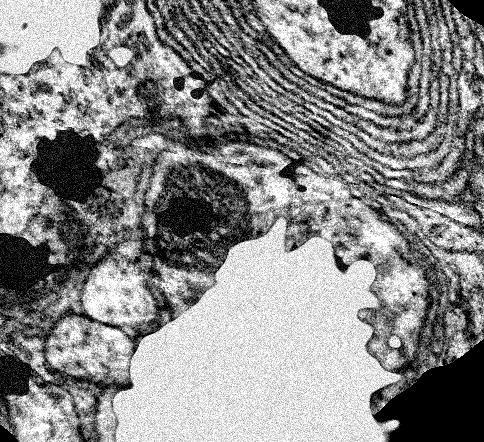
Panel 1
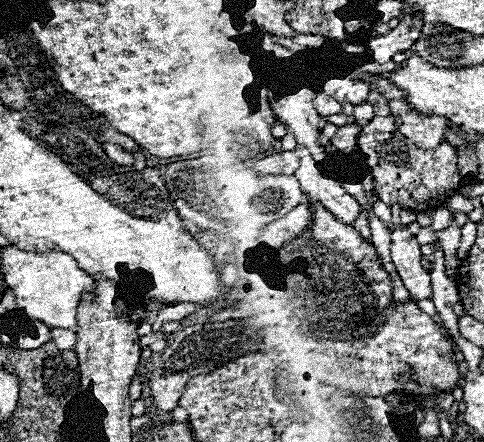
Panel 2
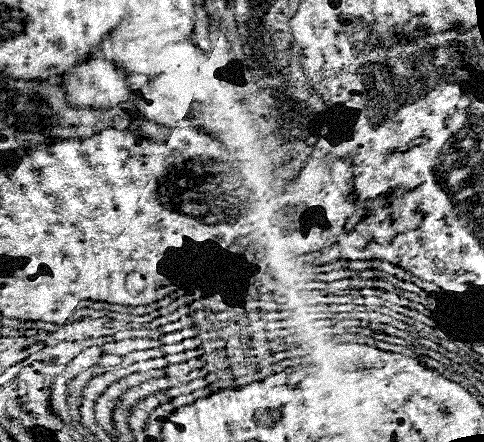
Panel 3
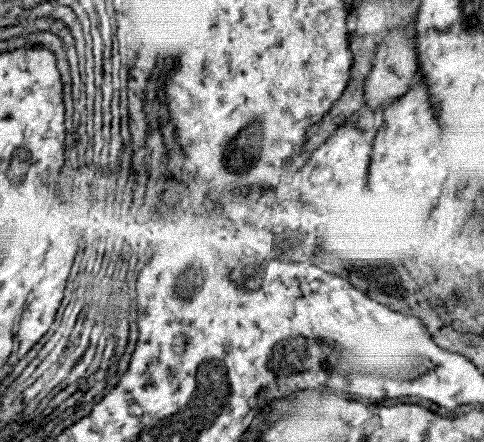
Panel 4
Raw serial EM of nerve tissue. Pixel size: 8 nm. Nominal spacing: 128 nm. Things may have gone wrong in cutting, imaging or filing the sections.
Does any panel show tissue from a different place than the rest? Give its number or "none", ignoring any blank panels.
2

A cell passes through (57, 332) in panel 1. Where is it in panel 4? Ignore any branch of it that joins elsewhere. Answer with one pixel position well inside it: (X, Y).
(408, 169)

